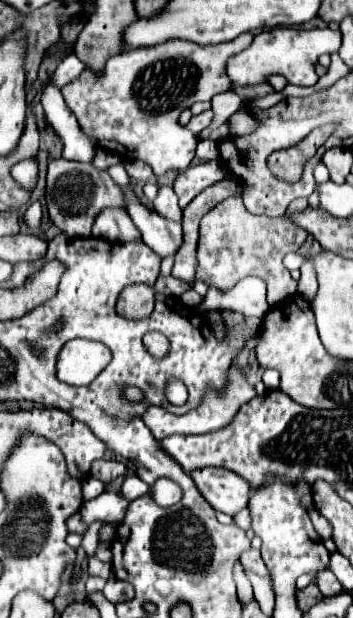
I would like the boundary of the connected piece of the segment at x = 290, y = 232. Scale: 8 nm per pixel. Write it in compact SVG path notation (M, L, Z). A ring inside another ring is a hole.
M230 196L210 210L200 222L196 278L228 290L244 276L260 276L268 284L268 304L276 306L280 300L292 296L298 286L284 268L282 258L288 252L296 252L306 236L308 232L292 224L288 218L254 216L246 210L242 196Z

